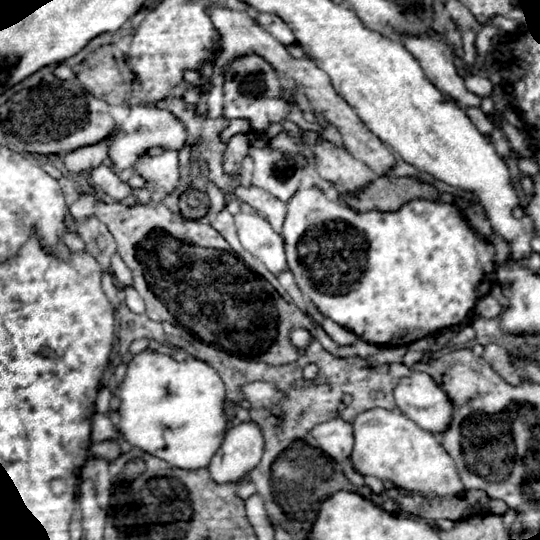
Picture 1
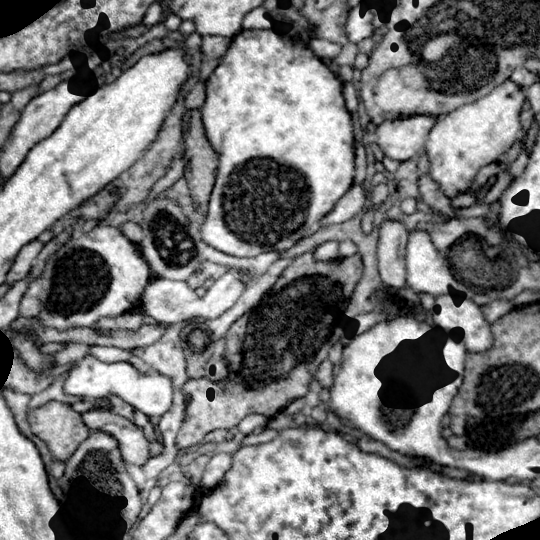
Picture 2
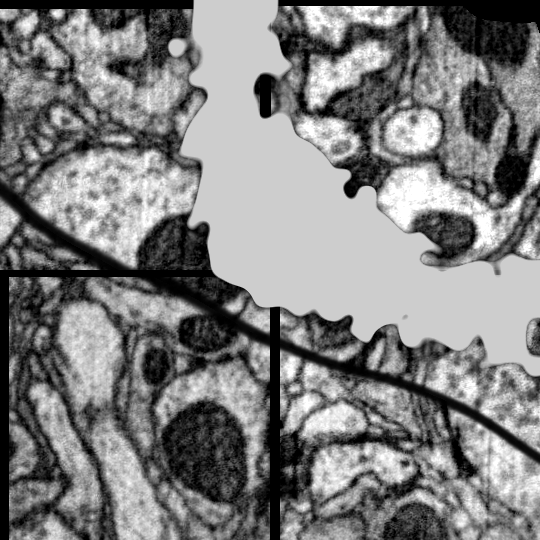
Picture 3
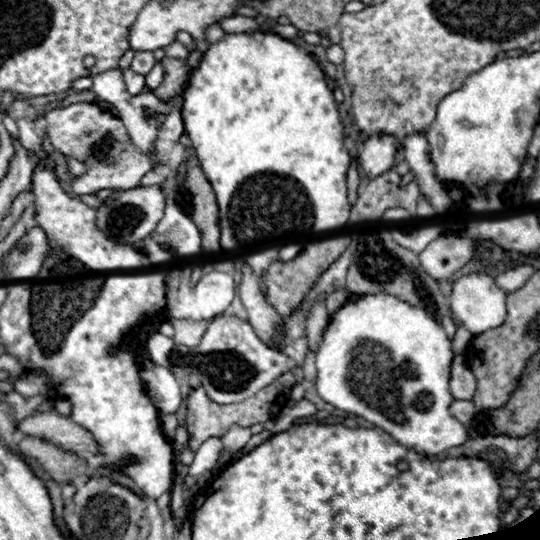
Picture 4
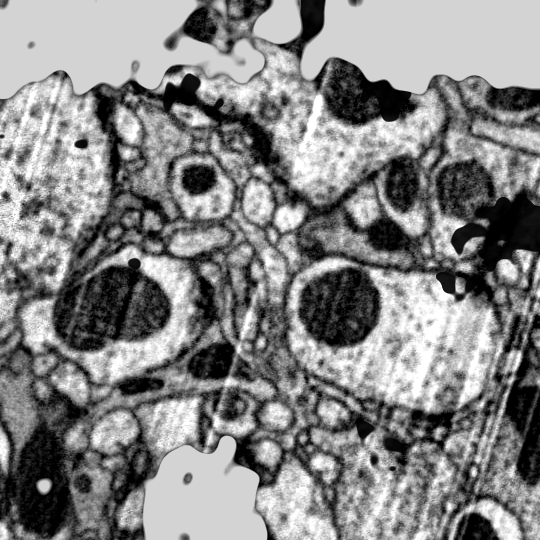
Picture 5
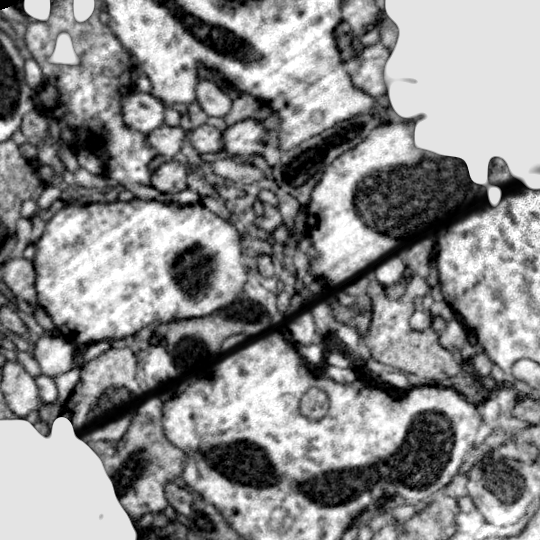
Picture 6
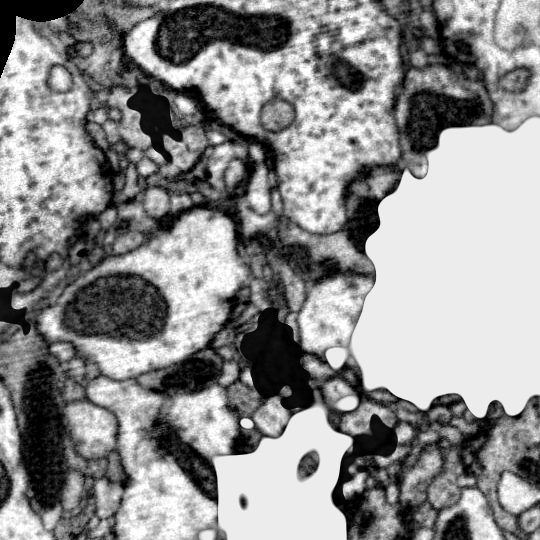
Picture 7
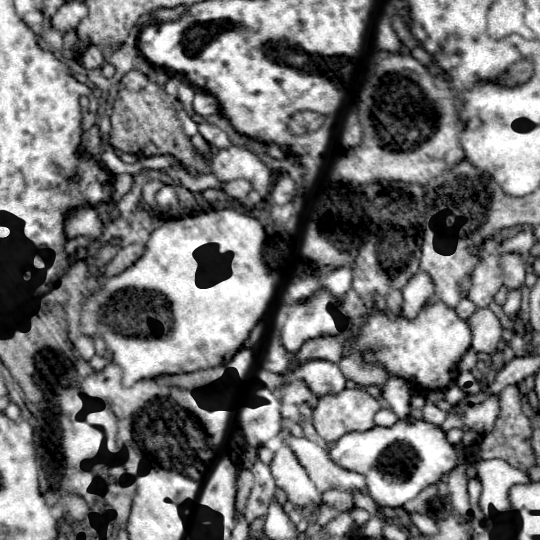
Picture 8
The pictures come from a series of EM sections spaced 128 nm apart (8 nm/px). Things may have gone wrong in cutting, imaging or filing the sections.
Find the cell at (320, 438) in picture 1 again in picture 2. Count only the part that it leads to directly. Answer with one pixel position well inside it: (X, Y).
(430, 192)

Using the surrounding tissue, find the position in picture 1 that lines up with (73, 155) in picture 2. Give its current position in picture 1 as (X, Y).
(371, 66)

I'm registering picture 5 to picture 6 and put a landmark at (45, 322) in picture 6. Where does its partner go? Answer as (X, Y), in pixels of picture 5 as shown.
(502, 313)

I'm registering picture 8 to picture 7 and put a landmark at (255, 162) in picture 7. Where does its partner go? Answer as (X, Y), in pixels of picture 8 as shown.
(273, 169)

